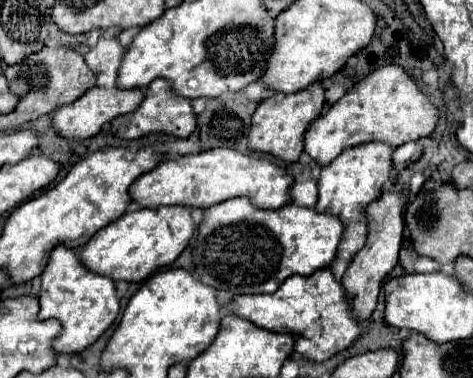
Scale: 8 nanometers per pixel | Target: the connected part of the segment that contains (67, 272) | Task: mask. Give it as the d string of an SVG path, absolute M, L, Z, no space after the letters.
M56 246L50 254L48 266L42 272L42 290L38 294L40 300L40 318L56 318L62 324L62 332L58 340L54 340L54 350L58 354L82 352L90 344L94 344L116 320L120 302L116 296L116 286L108 276L98 276L88 270L76 248Z

